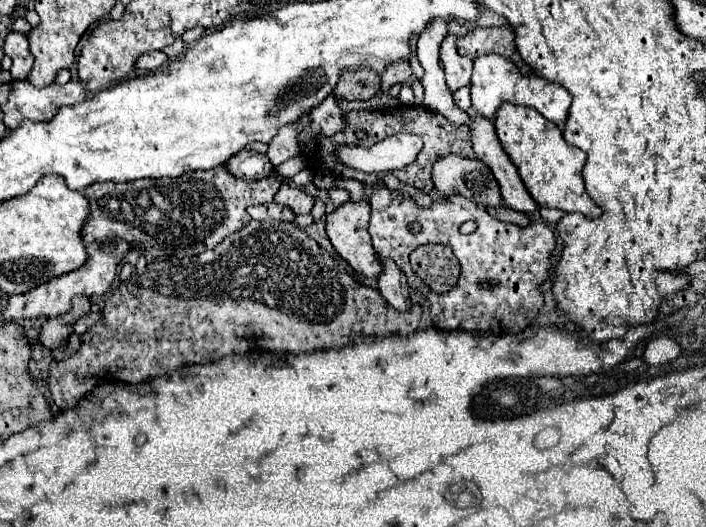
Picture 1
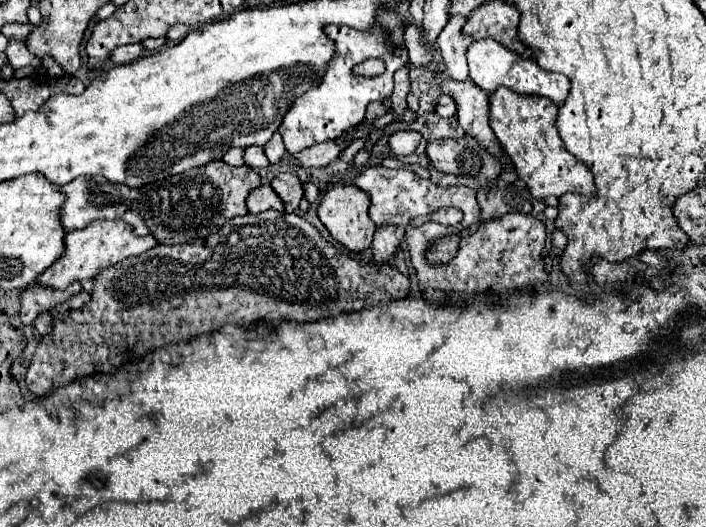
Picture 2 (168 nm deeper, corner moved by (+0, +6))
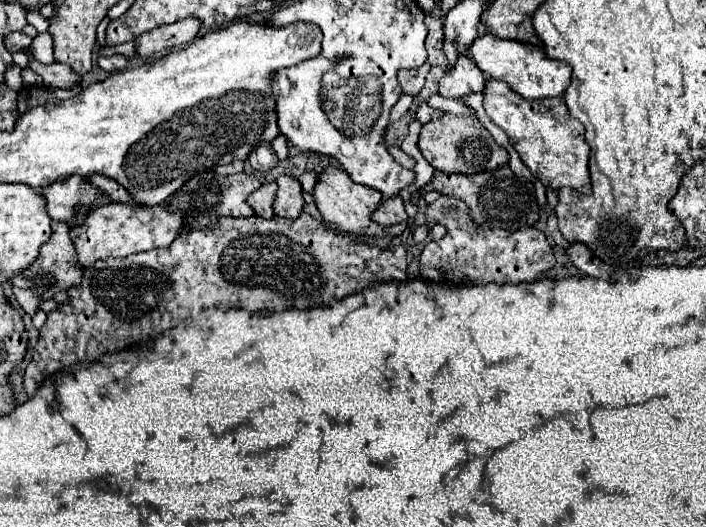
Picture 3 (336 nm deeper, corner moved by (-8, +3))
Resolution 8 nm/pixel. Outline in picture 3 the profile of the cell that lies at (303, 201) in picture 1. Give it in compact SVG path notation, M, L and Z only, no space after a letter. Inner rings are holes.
M280 175L276 183L278 183L278 191L276 191L276 201L274 201L274 213L278 217L296 219L304 207L302 187L290 175Z

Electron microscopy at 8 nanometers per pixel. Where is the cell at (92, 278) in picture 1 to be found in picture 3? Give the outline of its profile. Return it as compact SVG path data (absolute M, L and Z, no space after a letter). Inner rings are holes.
M106 203L88 213L84 225L72 227L70 239L76 245L78 261L82 267L92 265L96 259L126 257L140 251L150 251L158 247L168 247L184 227L184 215L166 209L164 205L144 207L138 203Z

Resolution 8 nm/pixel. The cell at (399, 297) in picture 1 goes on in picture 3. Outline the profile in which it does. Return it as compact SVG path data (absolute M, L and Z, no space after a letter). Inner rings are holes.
M396 195L390 199L384 199L378 209L372 213L372 221L380 223L380 225L394 225L400 221L406 221L406 209L404 209L404 201Z

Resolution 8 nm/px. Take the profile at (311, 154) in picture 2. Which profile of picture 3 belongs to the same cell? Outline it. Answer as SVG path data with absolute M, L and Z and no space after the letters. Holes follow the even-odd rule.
M404 93L404 95L398 99L398 103L392 107L390 119L392 119L392 121L398 121L404 113L408 113L408 109L410 109L410 105L412 105L412 99L414 99L412 95L406 95L406 93Z

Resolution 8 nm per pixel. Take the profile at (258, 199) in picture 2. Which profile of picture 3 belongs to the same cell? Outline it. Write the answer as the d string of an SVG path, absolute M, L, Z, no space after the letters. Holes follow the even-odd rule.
M264 183L260 189L256 189L252 195L248 195L248 205L254 209L258 217L274 217L272 203L274 203L274 193L276 193L276 183Z

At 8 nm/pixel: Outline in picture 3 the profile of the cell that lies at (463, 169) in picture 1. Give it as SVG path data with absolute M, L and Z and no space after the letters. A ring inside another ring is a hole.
M474 111L470 115L454 115L454 113L442 113L440 119L430 121L422 125L418 149L424 155L424 159L438 171L446 173L482 173L486 169L496 169L508 163L508 153L504 147L500 147L492 135L480 125Z

